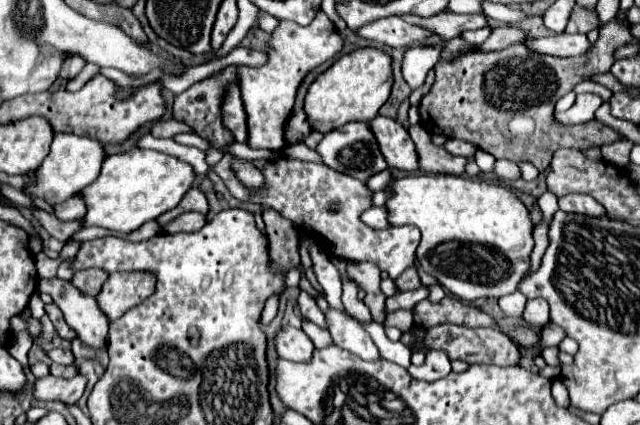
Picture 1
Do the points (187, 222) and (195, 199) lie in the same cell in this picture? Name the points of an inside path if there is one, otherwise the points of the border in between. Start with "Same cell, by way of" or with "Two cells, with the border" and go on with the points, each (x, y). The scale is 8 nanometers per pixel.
Two cells, with the border (160, 228), (163, 228), (167, 223), (172, 222), (173, 219), (186, 212), (197, 212), (206, 215)

